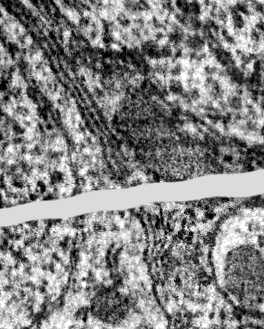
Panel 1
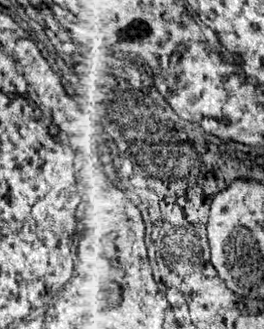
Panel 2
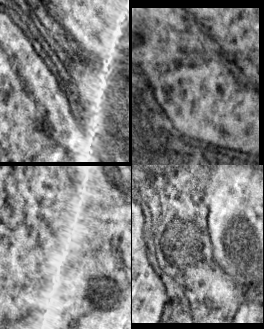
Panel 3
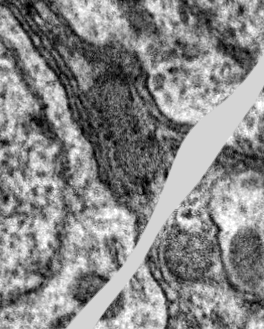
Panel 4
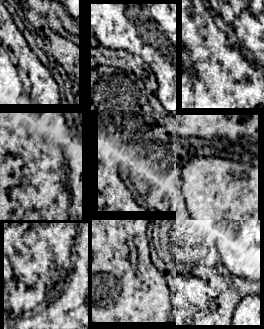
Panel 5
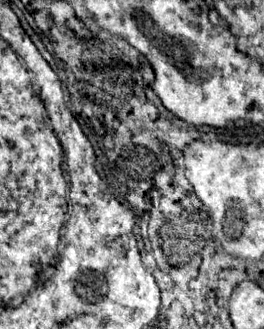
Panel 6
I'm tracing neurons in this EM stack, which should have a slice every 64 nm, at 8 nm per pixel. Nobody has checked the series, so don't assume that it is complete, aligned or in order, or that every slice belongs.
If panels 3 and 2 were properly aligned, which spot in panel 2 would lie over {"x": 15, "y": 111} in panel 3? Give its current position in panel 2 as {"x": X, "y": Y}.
{"x": 20, "y": 114}

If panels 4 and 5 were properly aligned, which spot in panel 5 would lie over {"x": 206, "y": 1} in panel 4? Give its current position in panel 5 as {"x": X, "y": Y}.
{"x": 212, "y": 0}

